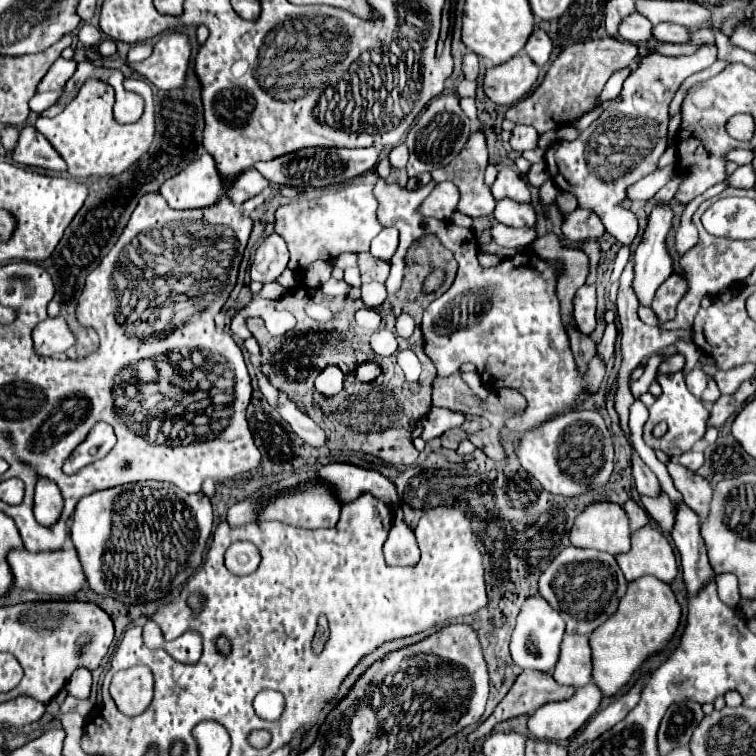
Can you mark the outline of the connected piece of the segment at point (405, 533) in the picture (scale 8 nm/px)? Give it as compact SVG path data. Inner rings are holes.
M397 513L389 531L389 537L383 545L385 561L391 567L411 567L419 561L419 547L413 535L413 529L403 521L403 515Z

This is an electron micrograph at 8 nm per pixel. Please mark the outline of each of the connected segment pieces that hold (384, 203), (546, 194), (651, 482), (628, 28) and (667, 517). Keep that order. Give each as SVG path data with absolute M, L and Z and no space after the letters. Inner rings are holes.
M379 179L375 185L381 225L399 229L399 249L397 255L391 259L385 287L391 295L401 287L406 267L405 255L401 255L401 251L407 251L423 235L437 235L441 245L449 249L459 263L459 277L455 277L455 283L449 291L445 291L425 309L421 323L425 355L435 363L441 377L457 373L461 363L473 363L483 385L489 391L519 391L525 397L527 406L521 416L514 416L505 426L523 434L537 423L549 419L553 413L567 411L581 392L588 391L590 396L597 392L605 377L606 365L599 361L599 357L592 359L590 387L587 387L587 381L583 381L577 373L555 293L557 263L545 261L535 253L529 255L521 252L505 259L495 269L483 269L477 261L479 245L471 229L457 227L451 221L423 217L419 213L419 205L433 191L433 187L435 181L415 191L399 185L389 185L383 179Z
M548 179L541 187L539 187L539 198L543 205L549 206L557 196L557 186L553 184L553 179Z
M631 449L631 467L633 467L633 477L635 477L635 487L639 491L639 495L649 495L655 497L659 493L659 481L655 477L655 473L641 461L641 457L637 455L635 449Z
M631 15L621 23L619 33L629 43L649 43L653 39L653 23L643 15Z
M659 493L657 499L649 499L649 497L641 497L643 507L647 509L647 513L661 525L663 531L671 531L673 525L673 507L671 507L671 499L667 493Z

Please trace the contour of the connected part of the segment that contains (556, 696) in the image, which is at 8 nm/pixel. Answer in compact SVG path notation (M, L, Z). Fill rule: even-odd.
M525 669L517 677L515 685L505 695L505 699L489 715L489 719L485 719L473 733L467 735L467 741L483 739L491 733L491 729L497 723L507 721L511 717L519 717L519 715L531 715L537 711L537 707L543 707L545 703L551 703L551 701L565 701L573 697L573 693L575 693L573 687L555 683L551 673Z

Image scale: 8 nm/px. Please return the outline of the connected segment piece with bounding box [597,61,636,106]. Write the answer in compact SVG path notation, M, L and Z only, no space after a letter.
M633 61L629 67L615 72L609 78L597 100L598 106L600 106L605 101L615 99L620 94L624 80L635 66L636 62Z

